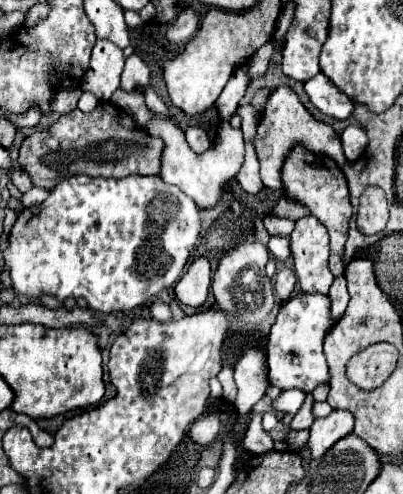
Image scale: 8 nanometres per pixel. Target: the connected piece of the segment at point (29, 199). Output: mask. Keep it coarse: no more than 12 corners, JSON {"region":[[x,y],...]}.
{"region":[[32,188],[22,196],[24,206],[46,200],[48,190]]}

